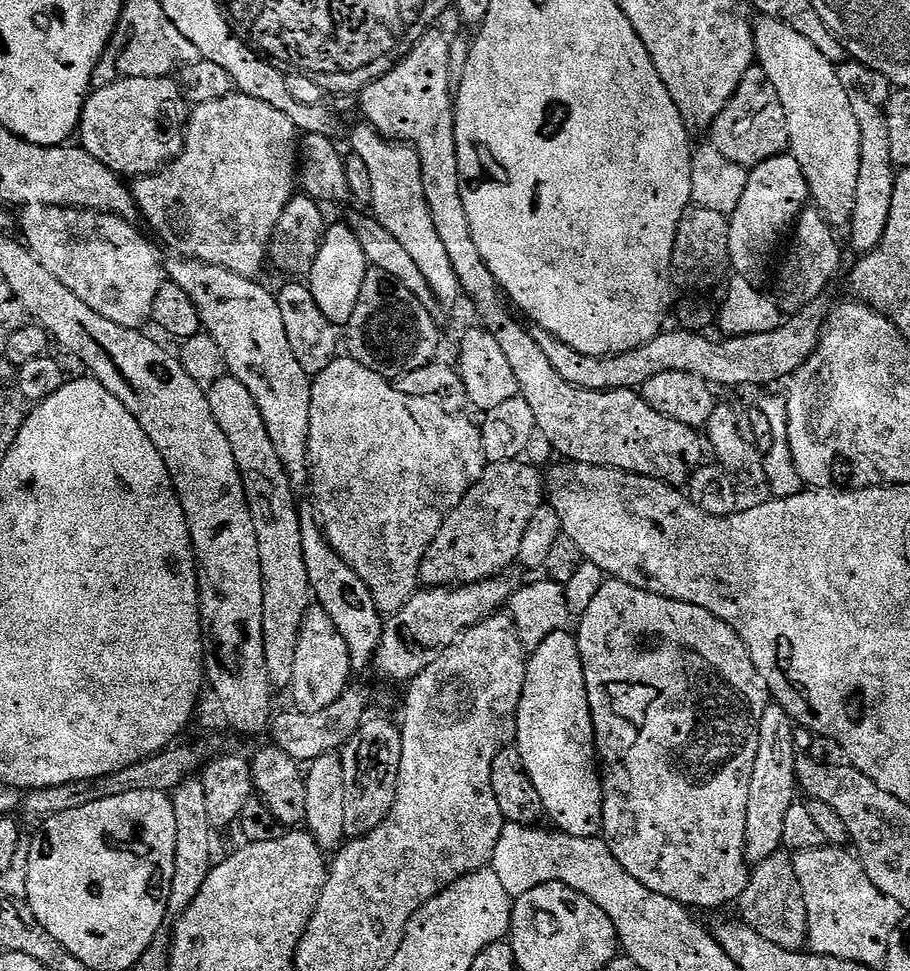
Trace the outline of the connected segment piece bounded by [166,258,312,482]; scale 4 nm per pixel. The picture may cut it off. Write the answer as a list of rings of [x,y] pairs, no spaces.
[[[172,258],[166,264],[166,276],[192,303],[199,323],[204,323],[203,331],[218,346],[225,369],[250,390],[262,414],[266,434],[270,434],[270,442],[274,442],[274,450],[284,463],[284,471],[293,481],[303,481],[307,467],[310,376],[298,366],[298,358],[294,358],[286,342],[275,295],[256,284],[260,282],[255,279],[201,260]]]

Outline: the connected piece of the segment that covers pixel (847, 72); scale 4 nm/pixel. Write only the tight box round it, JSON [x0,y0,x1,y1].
[837,60,894,253]

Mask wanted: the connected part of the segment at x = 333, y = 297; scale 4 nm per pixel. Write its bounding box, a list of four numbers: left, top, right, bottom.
[306,223,366,326]

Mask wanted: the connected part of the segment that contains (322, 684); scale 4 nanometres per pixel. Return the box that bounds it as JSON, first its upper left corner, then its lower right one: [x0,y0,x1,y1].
[290,607,354,712]

